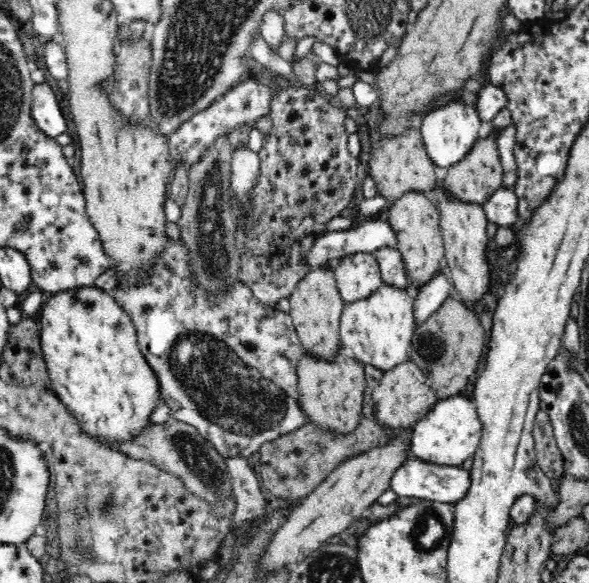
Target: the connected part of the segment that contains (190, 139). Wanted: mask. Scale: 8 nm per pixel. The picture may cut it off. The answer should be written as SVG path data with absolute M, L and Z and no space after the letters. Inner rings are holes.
M246 77L238 85L229 89L221 100L213 101L203 110L192 114L184 123L181 123L172 133L168 134L169 152L172 160L183 159L183 165L192 165L204 153L204 148L216 140L221 133L229 133L241 122L249 122L251 128L254 120L261 114L268 115L271 89L256 79Z

